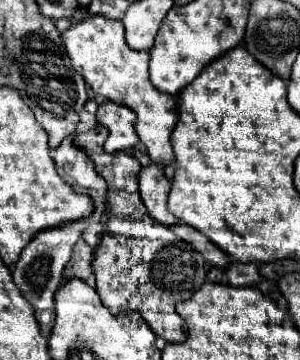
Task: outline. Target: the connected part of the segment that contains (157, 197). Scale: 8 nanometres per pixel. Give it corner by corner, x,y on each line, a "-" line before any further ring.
150,161
146,167
142,167
138,173
138,191
148,213
156,221
160,221
166,227
176,223
176,219
168,213
168,207
166,207
170,181
164,175
164,165

